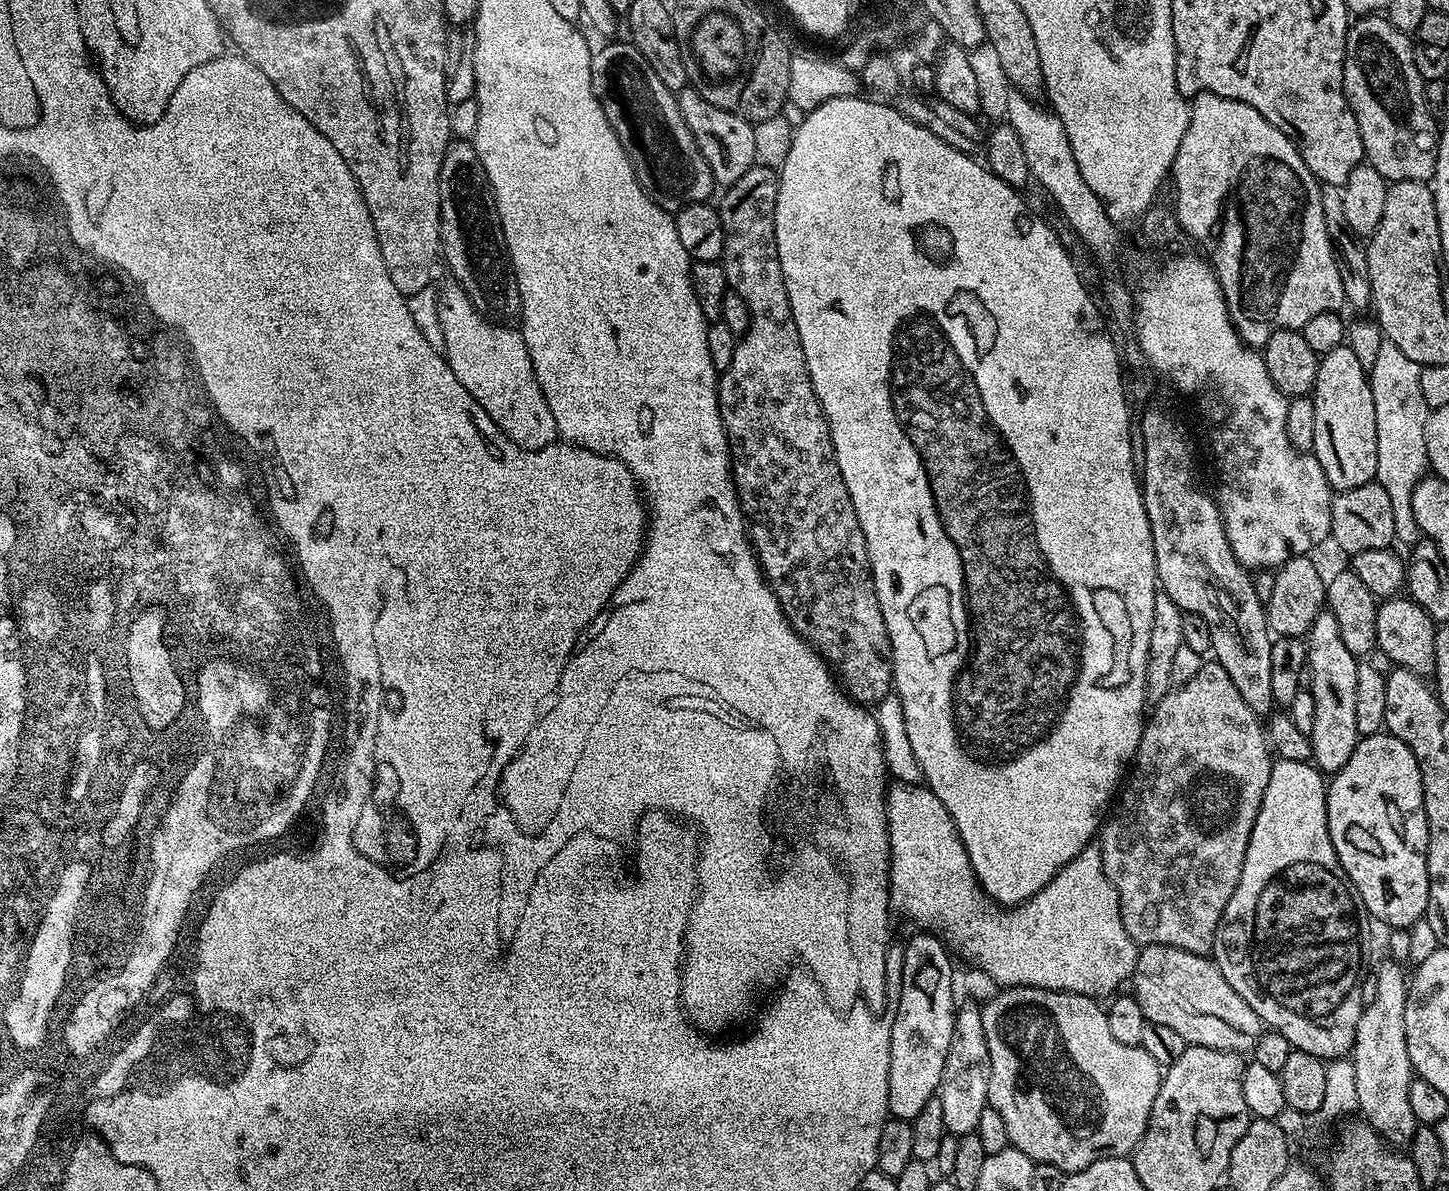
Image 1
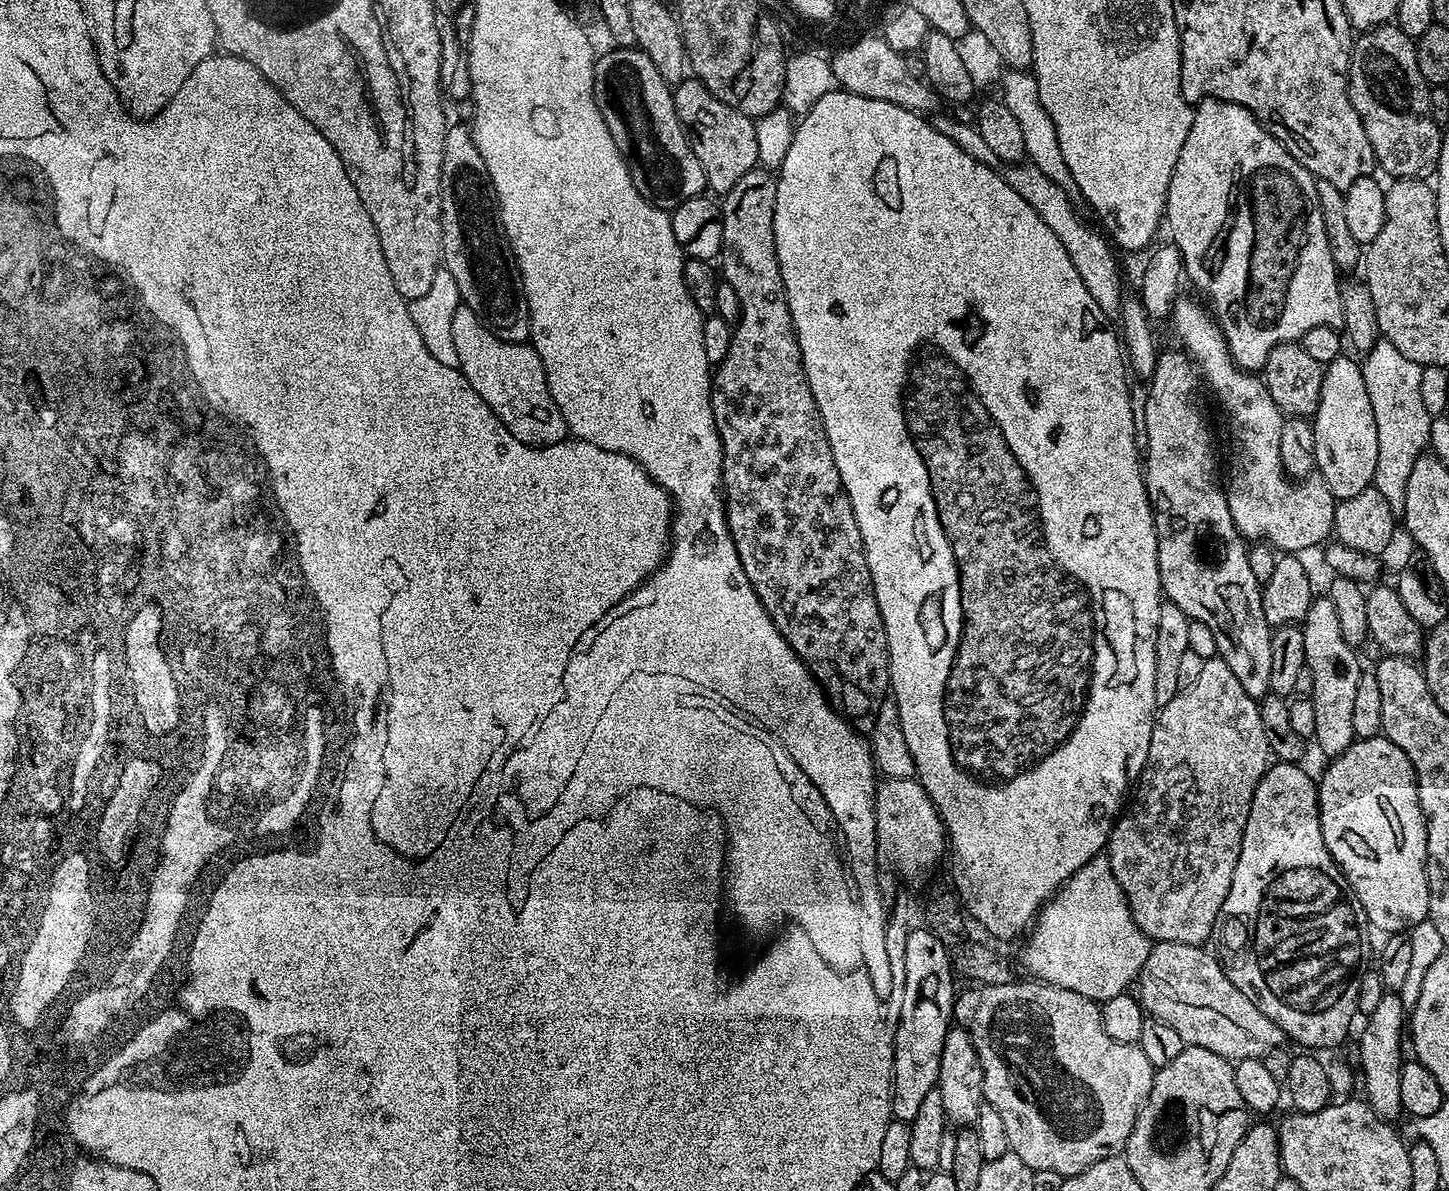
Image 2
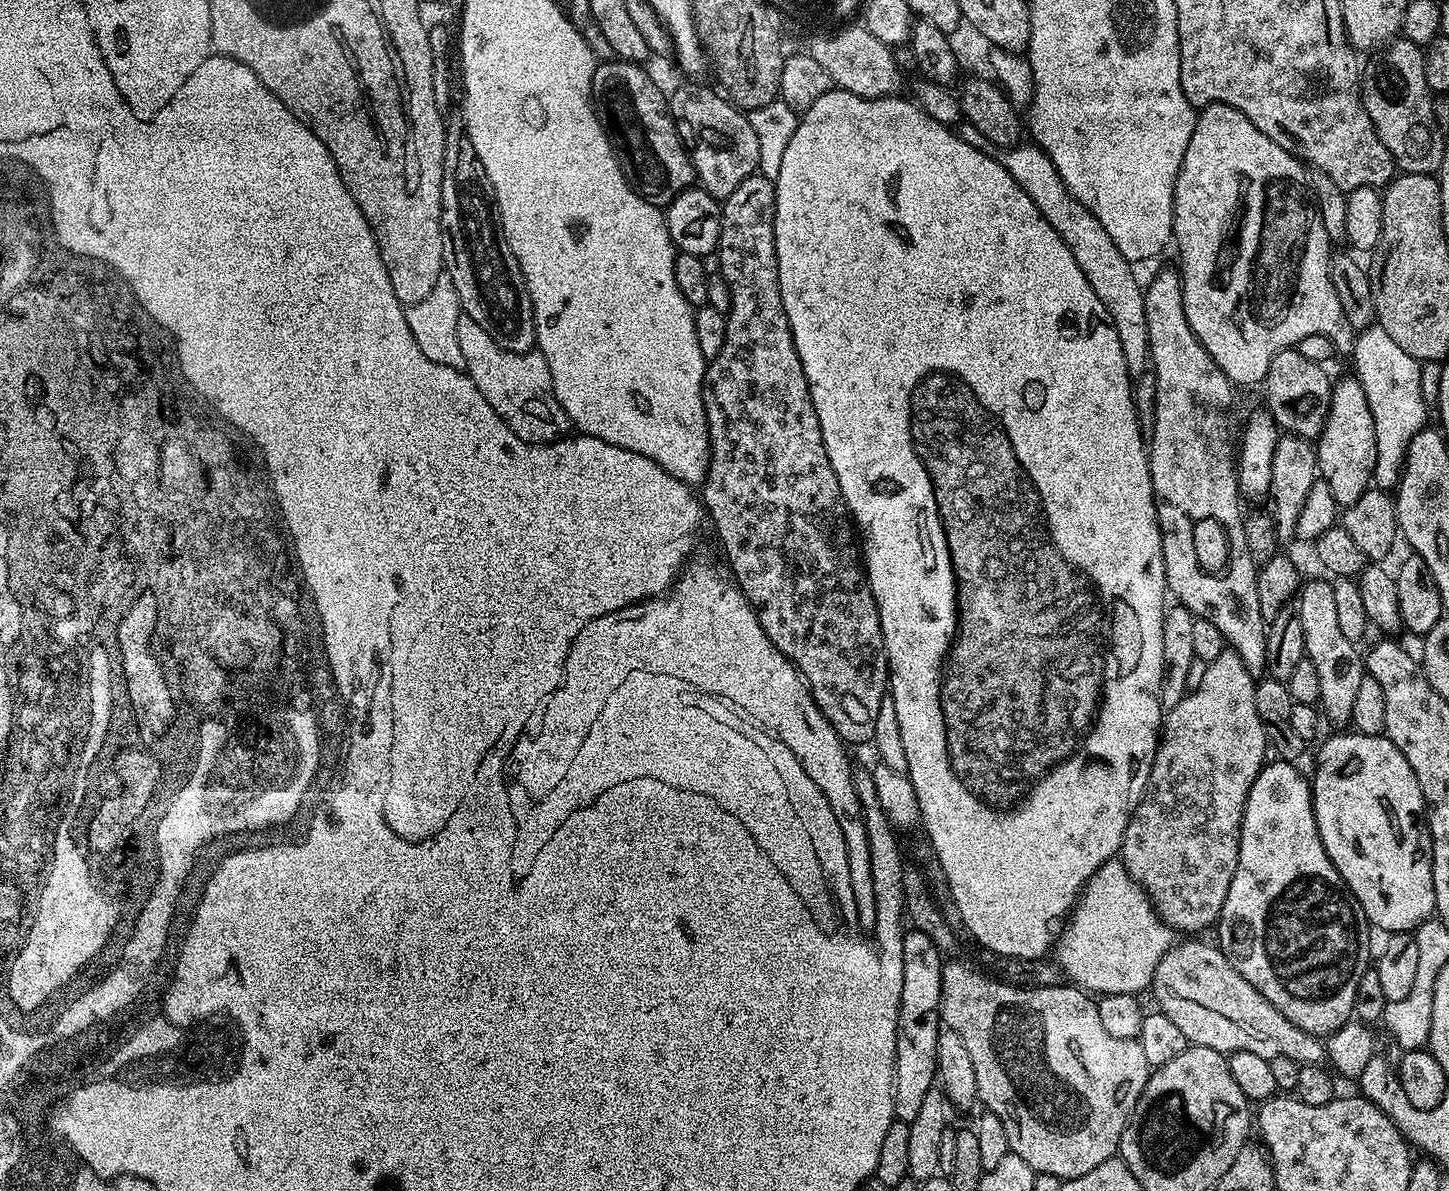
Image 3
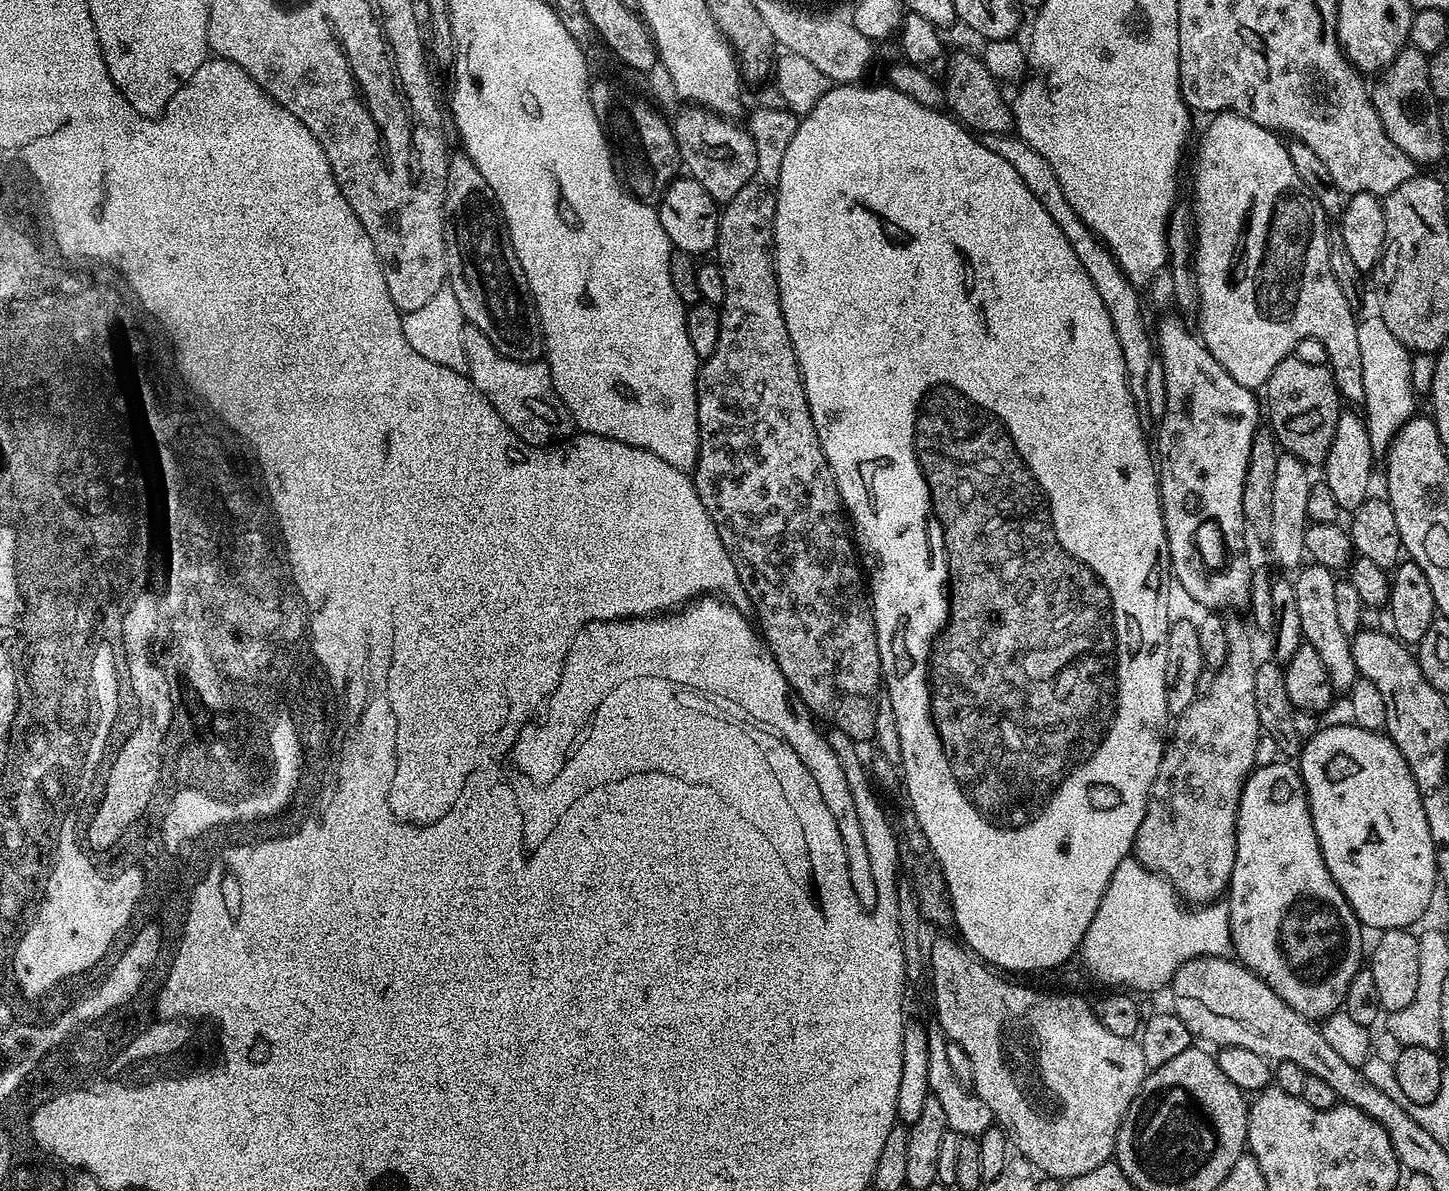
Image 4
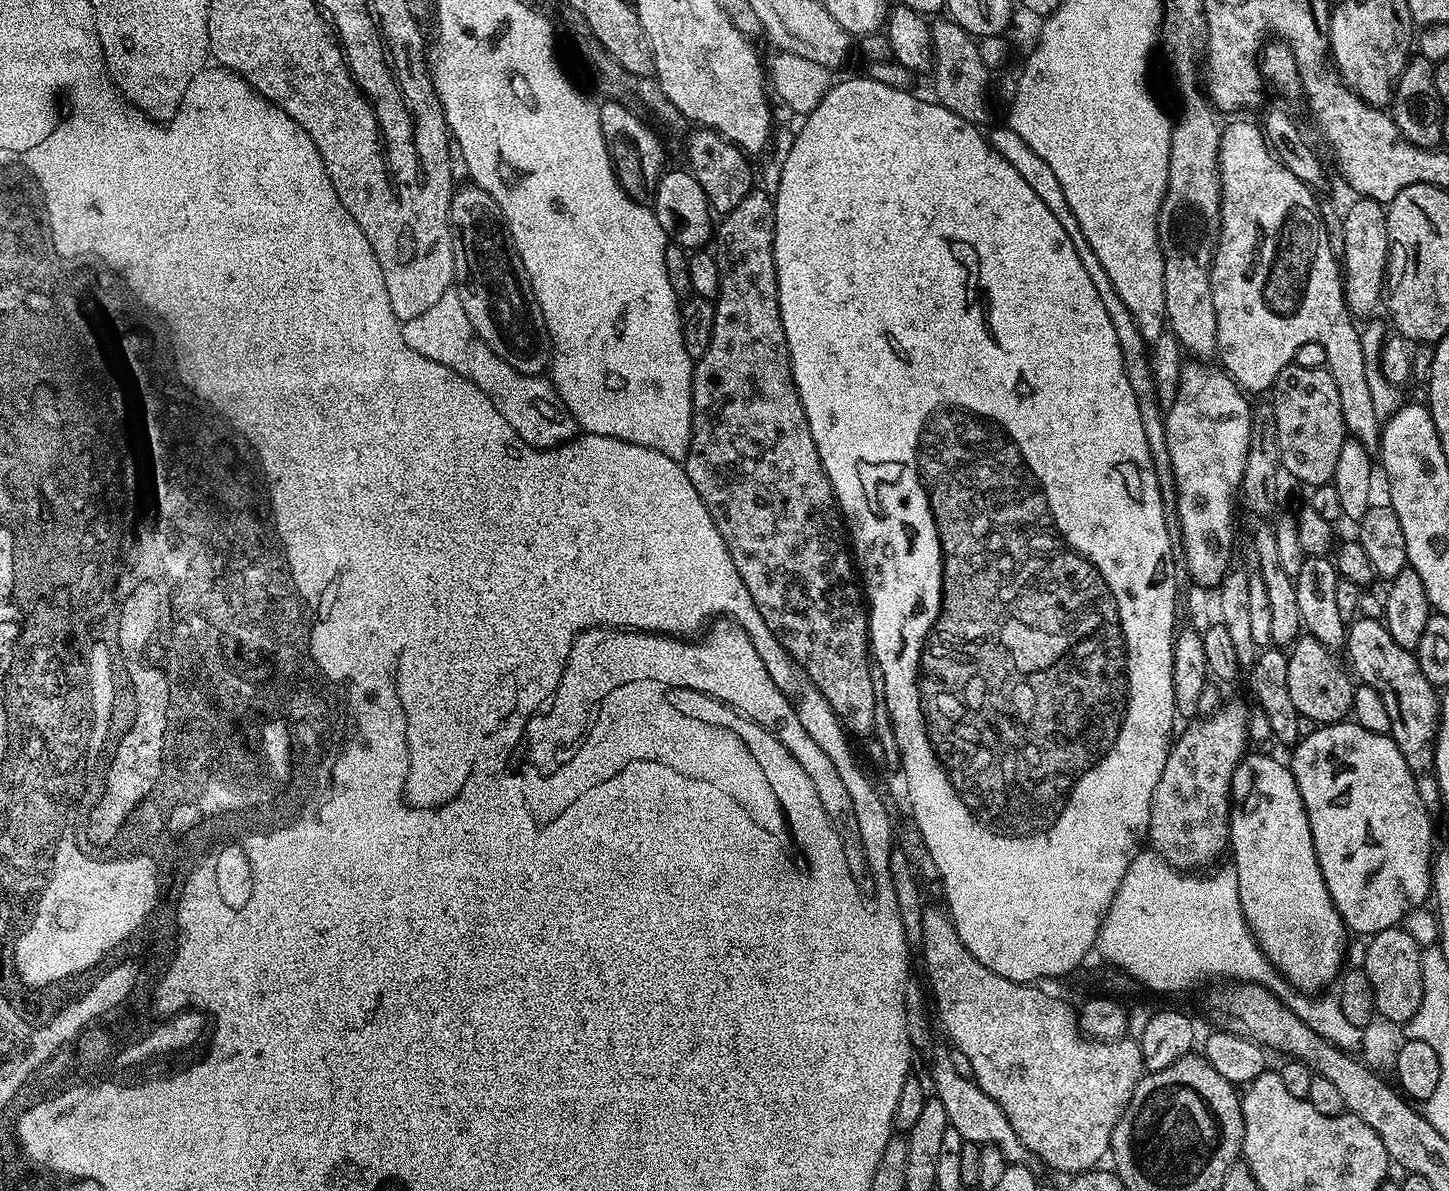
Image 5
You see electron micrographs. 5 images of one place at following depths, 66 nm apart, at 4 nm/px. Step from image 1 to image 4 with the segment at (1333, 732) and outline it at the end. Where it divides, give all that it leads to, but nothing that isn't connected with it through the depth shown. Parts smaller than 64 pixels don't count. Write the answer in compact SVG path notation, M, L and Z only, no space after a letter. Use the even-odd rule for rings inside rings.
M1311 562L1305 563L1294 576L1296 597L1298 598L1298 618L1302 622L1300 634L1303 643L1314 646L1314 650L1318 650L1318 658L1322 658L1322 666L1326 666L1328 671L1328 681L1337 693L1344 694L1351 688L1358 673L1352 653L1351 639L1346 634L1346 630L1342 630L1336 616L1334 598L1336 582L1337 577L1334 575L1333 569Z

